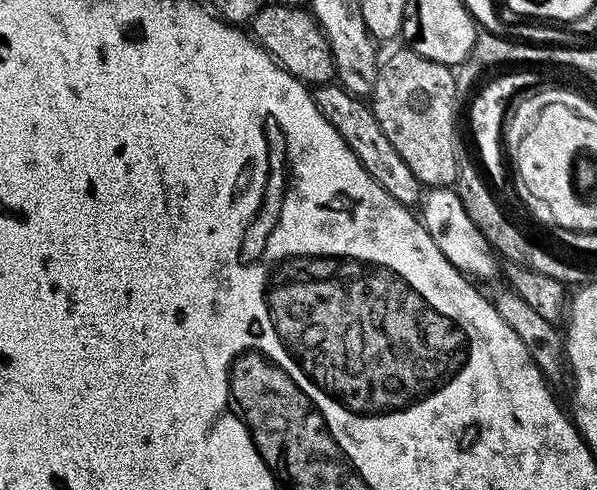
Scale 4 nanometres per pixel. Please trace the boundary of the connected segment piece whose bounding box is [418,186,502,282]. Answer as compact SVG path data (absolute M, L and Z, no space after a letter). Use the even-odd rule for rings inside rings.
M455 187L428 188L418 205L418 219L430 238L434 238L434 246L446 254L459 272L476 282L492 280L501 275L502 264L498 253L492 249L490 242L486 242L482 230L470 222L470 214L466 214L466 206L462 206L462 198L458 198Z

